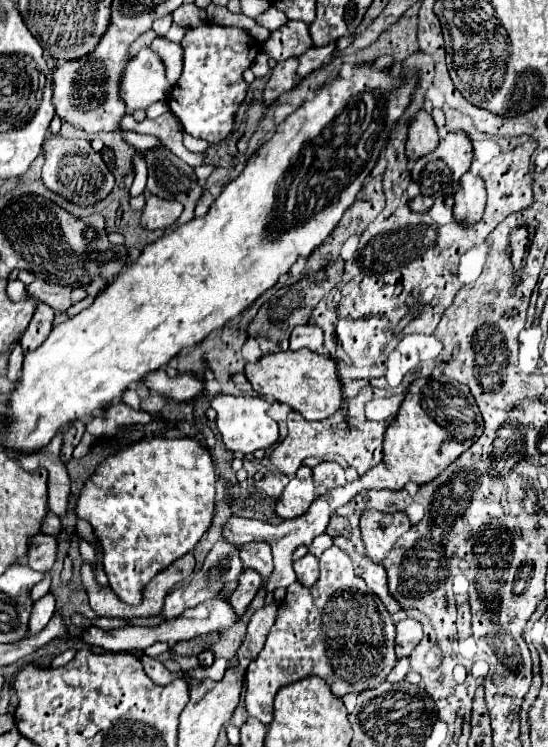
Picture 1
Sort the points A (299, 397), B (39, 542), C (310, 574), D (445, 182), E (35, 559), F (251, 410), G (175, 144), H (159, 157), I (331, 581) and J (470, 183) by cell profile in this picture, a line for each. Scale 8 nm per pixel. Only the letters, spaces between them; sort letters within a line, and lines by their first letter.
A
B E
C
D
F
G
H
I
J

